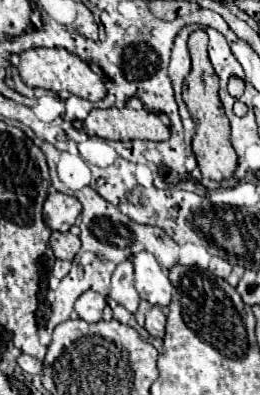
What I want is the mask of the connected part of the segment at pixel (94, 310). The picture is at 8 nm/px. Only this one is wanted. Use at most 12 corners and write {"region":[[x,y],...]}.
{"region":[[93,290],[79,296],[75,312],[85,322],[103,318],[105,298]]}

